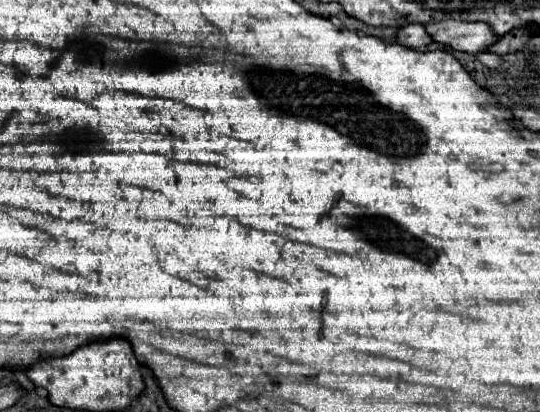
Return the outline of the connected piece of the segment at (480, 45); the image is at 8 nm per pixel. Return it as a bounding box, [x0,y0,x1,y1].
[425,21,497,53]

